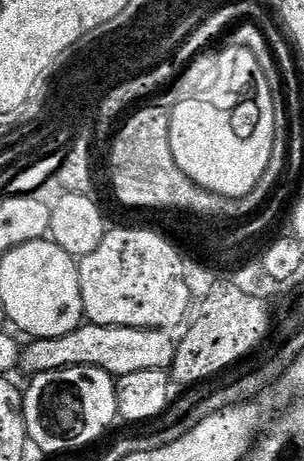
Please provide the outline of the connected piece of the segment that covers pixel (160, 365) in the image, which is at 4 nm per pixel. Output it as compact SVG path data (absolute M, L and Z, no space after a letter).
M89 321L82 326L72 329L72 333L64 333L64 337L31 338L30 344L22 347L20 371L26 377L33 377L40 373L52 373L56 369L65 367L96 367L104 369L109 375L121 377L128 373L141 373L143 369L156 369L157 371L170 371L174 365L174 358L178 345L175 336L169 330L161 327L125 327L124 325L96 325Z

